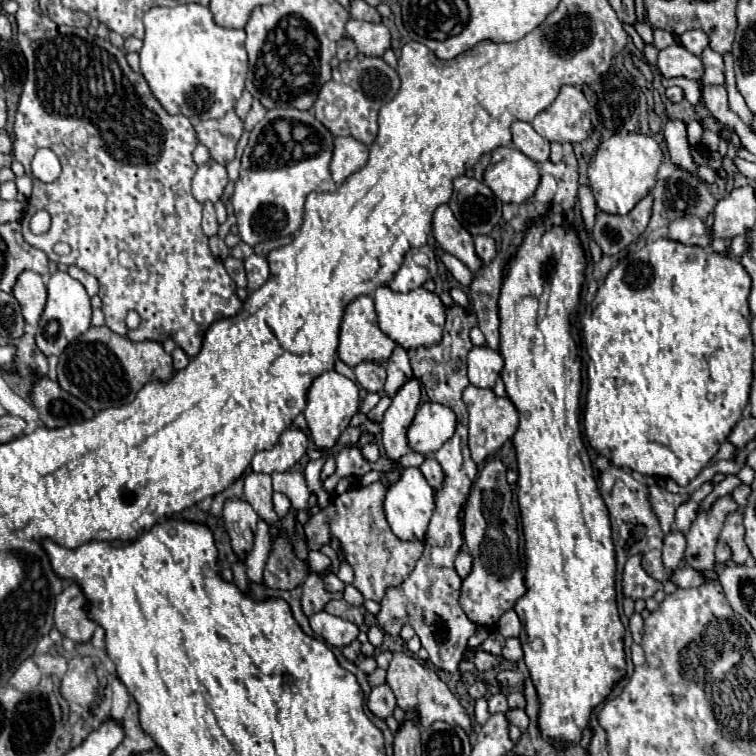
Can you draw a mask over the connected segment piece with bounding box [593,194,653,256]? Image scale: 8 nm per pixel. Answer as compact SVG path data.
M647 194L625 216L599 210L593 226L593 240L599 244L601 252L607 256L615 256L623 248L627 248L635 238L639 238L639 234L643 234L651 218L651 204L653 204L653 196Z

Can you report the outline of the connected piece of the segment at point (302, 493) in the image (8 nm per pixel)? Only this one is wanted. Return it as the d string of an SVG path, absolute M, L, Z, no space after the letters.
M275 472L273 474L273 490L285 494L291 500L295 512L305 510L309 504L309 488L303 472Z

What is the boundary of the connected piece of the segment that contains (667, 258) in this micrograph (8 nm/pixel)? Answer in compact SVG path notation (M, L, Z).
M659 238L639 252L623 258L605 278L605 282L599 286L595 300L588 311L582 317L583 345L589 354L587 364L587 390L586 404L583 413L583 426L589 438L589 444L609 458L615 466L637 470L645 476L663 476L673 478L679 486L687 486L717 454L721 442L729 436L733 426L741 420L743 408L747 406L751 382L753 382L753 338L749 330L749 292L751 292L751 276L743 268L741 262L717 254L717 252L705 252L701 246L689 246L679 244L671 238Z

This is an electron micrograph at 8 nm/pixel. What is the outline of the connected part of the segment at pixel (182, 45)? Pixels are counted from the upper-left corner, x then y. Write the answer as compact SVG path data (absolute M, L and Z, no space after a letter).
M183 4L173 8L151 8L143 16L145 38L141 56L141 74L147 80L151 94L169 114L183 114L187 118L223 118L233 110L235 102L241 98L247 76L247 52L245 52L245 30L227 30L213 22L213 14L201 4Z

